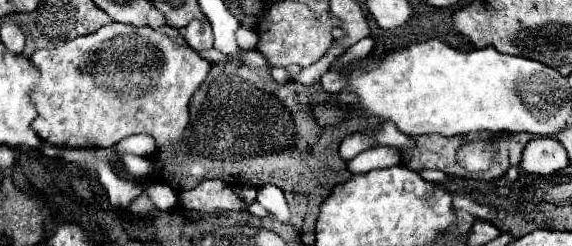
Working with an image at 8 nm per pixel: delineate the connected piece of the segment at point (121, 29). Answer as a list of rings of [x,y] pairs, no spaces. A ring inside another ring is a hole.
[[[110,23],[96,33],[76,37],[56,49],[34,51],[30,61],[40,71],[40,81],[32,93],[32,103],[38,111],[32,129],[46,143],[68,149],[112,147],[124,137],[136,133],[154,137],[158,147],[176,147],[182,133],[190,125],[188,103],[212,67],[210,61],[202,59],[192,47],[186,45],[176,27],[164,25],[152,29],[148,25],[130,27],[124,23]]]

